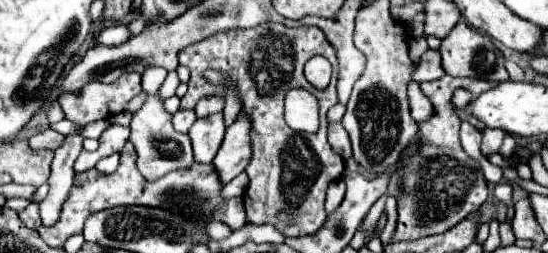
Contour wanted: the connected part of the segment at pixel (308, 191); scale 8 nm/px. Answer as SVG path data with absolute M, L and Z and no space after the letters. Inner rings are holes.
M260 24L254 28L236 28L236 30L226 30L220 34L214 34L198 44L192 44L188 48L184 48L180 52L180 64L188 66L192 70L190 82L188 82L188 92L182 98L180 110L192 110L196 106L196 102L208 94L222 94L224 96L224 88L222 86L210 86L204 78L202 72L206 68L218 68L220 72L224 72L226 76L230 76L230 80L234 84L238 84L240 90L240 100L242 100L242 108L252 116L252 160L246 168L246 174L250 178L250 184L244 192L244 207L246 211L246 222L248 224L263 225L274 224L284 236L308 236L314 234L326 220L326 210L324 210L324 198L326 198L326 188L332 180L340 178L344 172L344 162L342 158L330 148L328 140L326 140L326 112L330 106L334 106L338 102L336 98L336 80L338 80L338 60L336 60L336 52L330 46L330 42L326 40L324 32L316 26L300 26L300 28L286 28L282 24ZM312 56L328 56L334 74L332 80L328 84L326 90L316 90L306 78L304 78L304 64L312 58ZM290 88L306 88L312 94L318 96L320 100L320 130L318 134L300 134L290 130L290 126L284 122L284 114L282 114L282 102L284 102L284 94ZM284 210L292 216L292 222L280 222L278 220L278 212Z

